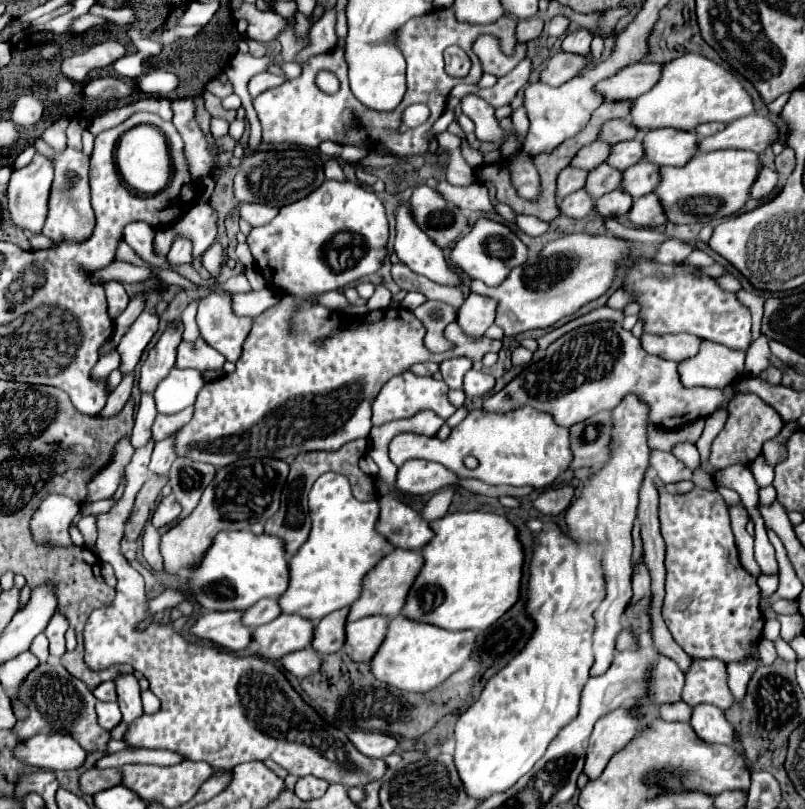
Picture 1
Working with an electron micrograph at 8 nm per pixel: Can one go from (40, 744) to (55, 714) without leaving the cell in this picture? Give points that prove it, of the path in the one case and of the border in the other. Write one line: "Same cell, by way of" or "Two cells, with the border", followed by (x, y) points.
Two cells, with the border (21, 740), (29, 739), (37, 734), (50, 734), (62, 730), (71, 733), (89, 753)

